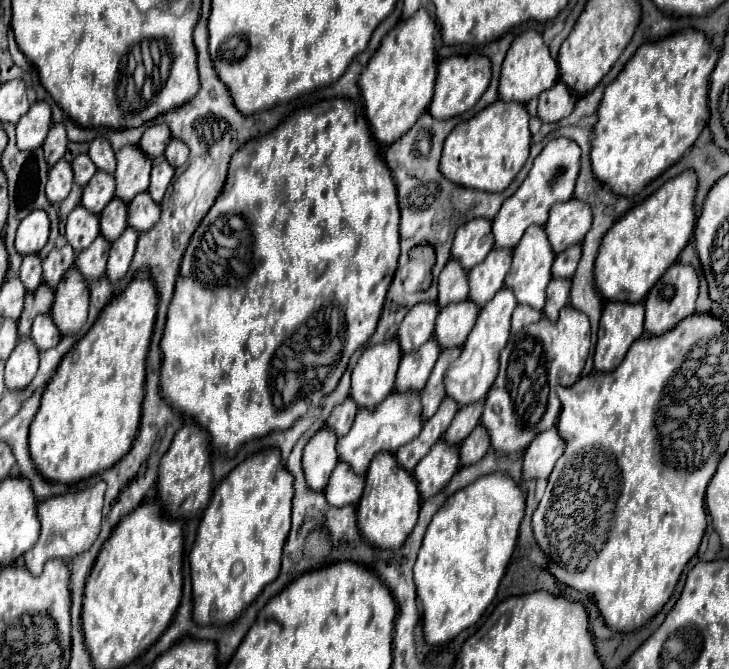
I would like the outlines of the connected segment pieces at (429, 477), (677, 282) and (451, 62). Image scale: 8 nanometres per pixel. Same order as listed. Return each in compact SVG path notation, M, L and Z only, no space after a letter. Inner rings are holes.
M438 440L430 448L430 452L420 460L420 464L414 468L414 478L418 482L420 496L426 500L438 494L456 474L458 468L460 468L458 446Z
M676 262L672 268L668 268L668 272L648 292L648 298L646 298L646 324L644 324L646 332L652 334L652 336L660 336L660 334L668 332L670 328L674 328L684 316L694 314L698 288L700 288L700 280L698 280L696 270L690 264Z
M480 54L450 56L450 58L440 60L440 64L438 64L438 78L436 78L436 90L434 90L434 98L430 102L428 112L432 116L436 116L438 120L448 120L448 118L464 114L486 92L486 88L490 84L490 76L492 76L490 58L480 56Z

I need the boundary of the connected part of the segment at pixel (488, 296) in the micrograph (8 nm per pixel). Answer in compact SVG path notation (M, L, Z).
M494 248L478 266L468 274L470 280L470 300L480 308L494 298L494 294L504 288L504 278L512 264L512 250Z

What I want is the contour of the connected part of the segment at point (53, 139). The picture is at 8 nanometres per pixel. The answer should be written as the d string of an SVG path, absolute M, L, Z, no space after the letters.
M52 124L42 148L44 148L44 158L46 158L46 164L48 166L54 166L66 152L66 144L68 144L68 138L66 138L66 128L62 124Z

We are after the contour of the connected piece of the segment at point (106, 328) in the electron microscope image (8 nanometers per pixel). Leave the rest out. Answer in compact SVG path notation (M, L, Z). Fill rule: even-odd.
M138 270L124 292L120 292L104 306L92 328L62 358L56 374L42 394L38 414L30 424L30 456L46 480L62 484L86 480L92 474L100 474L112 468L130 452L142 416L146 356L150 348L156 308L158 292L152 284L152 276L146 270Z

